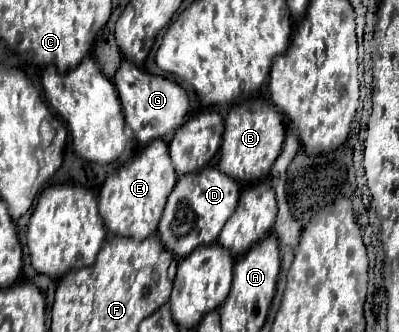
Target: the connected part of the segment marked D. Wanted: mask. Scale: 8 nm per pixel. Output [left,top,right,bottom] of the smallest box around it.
[158,168,240,258]

